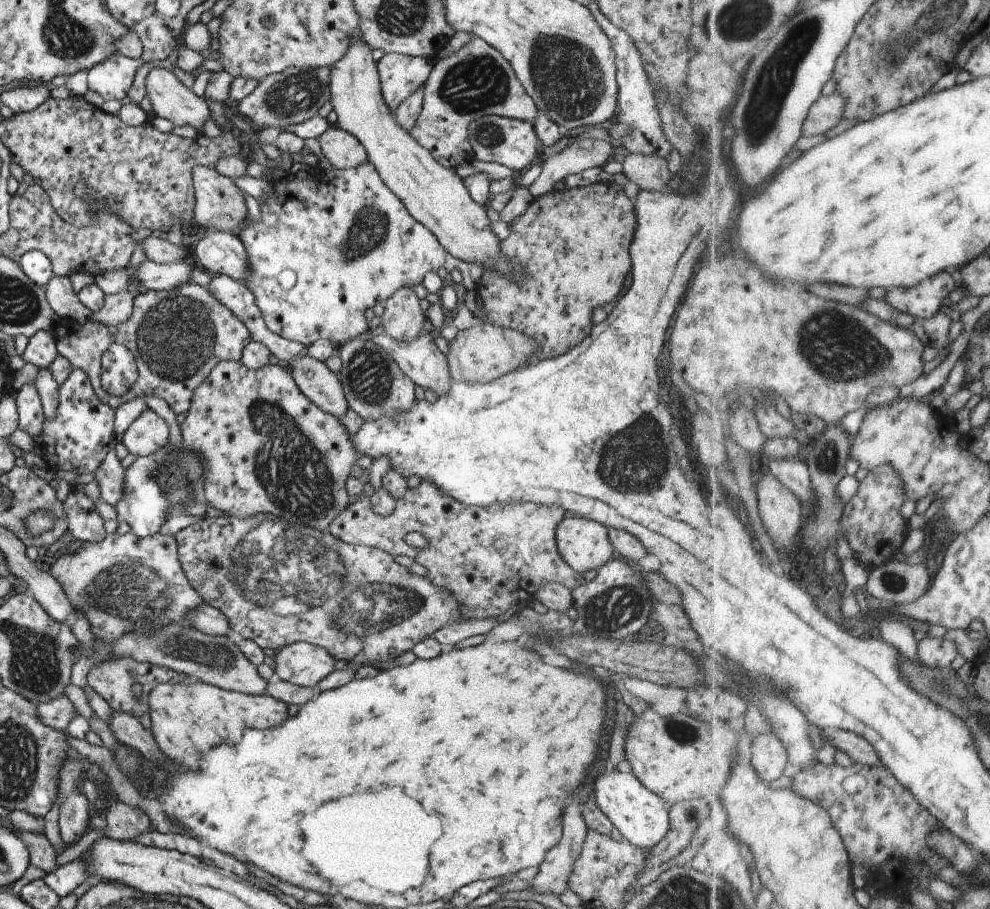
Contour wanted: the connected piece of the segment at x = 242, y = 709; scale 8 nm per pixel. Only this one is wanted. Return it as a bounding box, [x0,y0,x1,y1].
[145,681,287,766]

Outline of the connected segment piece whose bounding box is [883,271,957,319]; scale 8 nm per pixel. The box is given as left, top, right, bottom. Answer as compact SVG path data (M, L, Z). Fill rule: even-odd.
M950 271L941 272L913 288L895 288L887 291L883 299L903 313L919 318L933 318L945 304L947 296L955 290L957 282Z

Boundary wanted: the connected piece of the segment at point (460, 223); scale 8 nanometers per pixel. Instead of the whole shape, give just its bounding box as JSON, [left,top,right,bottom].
[328,38,523,284]

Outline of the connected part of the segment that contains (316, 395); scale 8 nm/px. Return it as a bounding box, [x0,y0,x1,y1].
[286,354,349,419]

